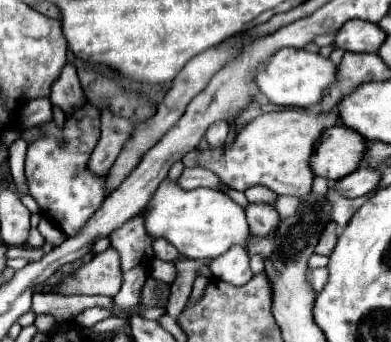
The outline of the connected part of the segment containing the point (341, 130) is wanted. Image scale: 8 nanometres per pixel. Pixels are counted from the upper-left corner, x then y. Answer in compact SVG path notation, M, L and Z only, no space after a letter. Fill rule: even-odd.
M335 125L327 129L317 141L311 167L315 175L337 181L353 173L363 163L363 155L365 139L345 125Z

